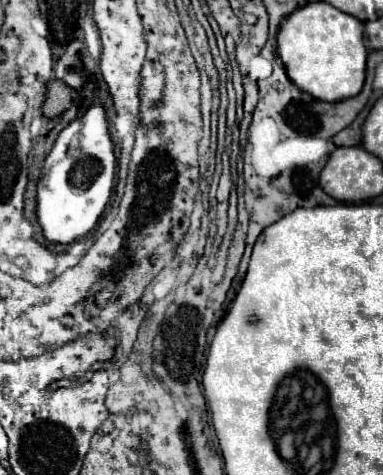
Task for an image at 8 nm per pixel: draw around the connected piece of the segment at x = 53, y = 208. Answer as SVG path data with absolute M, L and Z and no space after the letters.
M95 100L83 116L61 130L43 162L43 174L37 184L37 218L49 242L71 244L95 228L113 192L115 166L117 158L107 112L105 106Z

